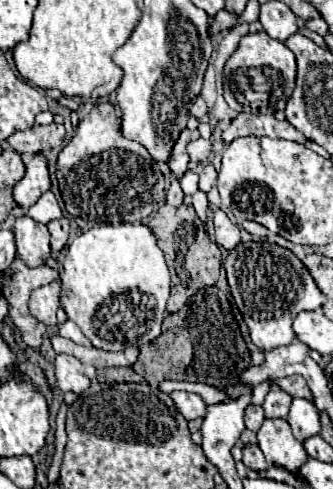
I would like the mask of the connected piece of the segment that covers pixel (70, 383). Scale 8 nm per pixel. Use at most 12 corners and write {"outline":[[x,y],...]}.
{"outline":[[59,354],[55,376],[63,392],[81,394],[91,386],[75,356]]}

